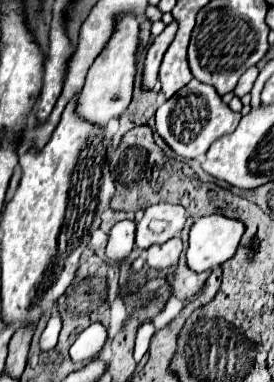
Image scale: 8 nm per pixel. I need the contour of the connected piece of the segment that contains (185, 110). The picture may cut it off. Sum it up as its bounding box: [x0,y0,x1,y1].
[156,79,240,159]

